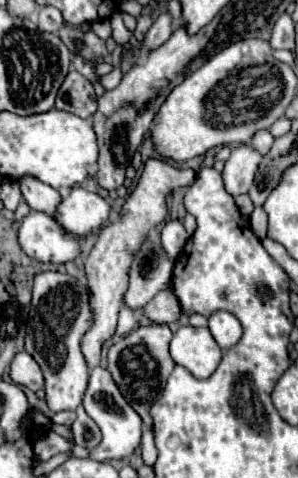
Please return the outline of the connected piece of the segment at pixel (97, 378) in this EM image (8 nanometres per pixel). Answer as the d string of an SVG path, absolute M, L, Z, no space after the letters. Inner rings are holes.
M100 366L90 370L90 384L84 394L84 408L86 408L88 416L102 430L102 442L94 450L86 452L88 458L92 458L92 460L122 460L122 458L134 454L134 450L140 446L142 422L140 422L138 414L132 414L134 412L132 406L124 400L124 396L120 394L120 390L114 384L108 370L104 370Z

